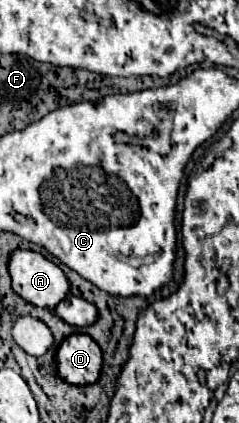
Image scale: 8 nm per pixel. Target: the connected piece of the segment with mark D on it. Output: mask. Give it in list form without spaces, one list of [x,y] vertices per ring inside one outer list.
[[[85,333],[69,335],[57,349],[57,369],[71,385],[91,385],[103,367],[101,347]]]

